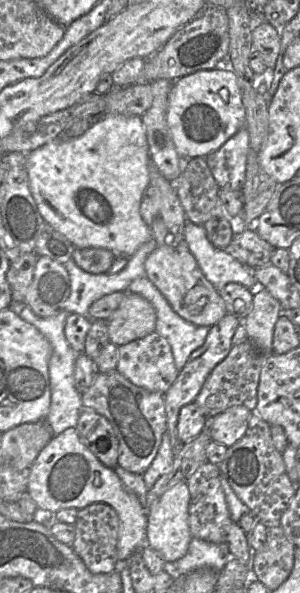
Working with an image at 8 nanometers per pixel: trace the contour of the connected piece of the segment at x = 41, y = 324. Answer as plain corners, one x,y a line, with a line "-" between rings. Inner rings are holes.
26,305
19,315
26,322
34,325
46,337
52,347
52,354
48,363
51,403
45,420
54,435
60,434
67,428
76,427
83,411
82,394
76,389
74,380
75,360
79,354
70,346
64,334
65,321
70,314
72,313
63,310
54,316
40,317

